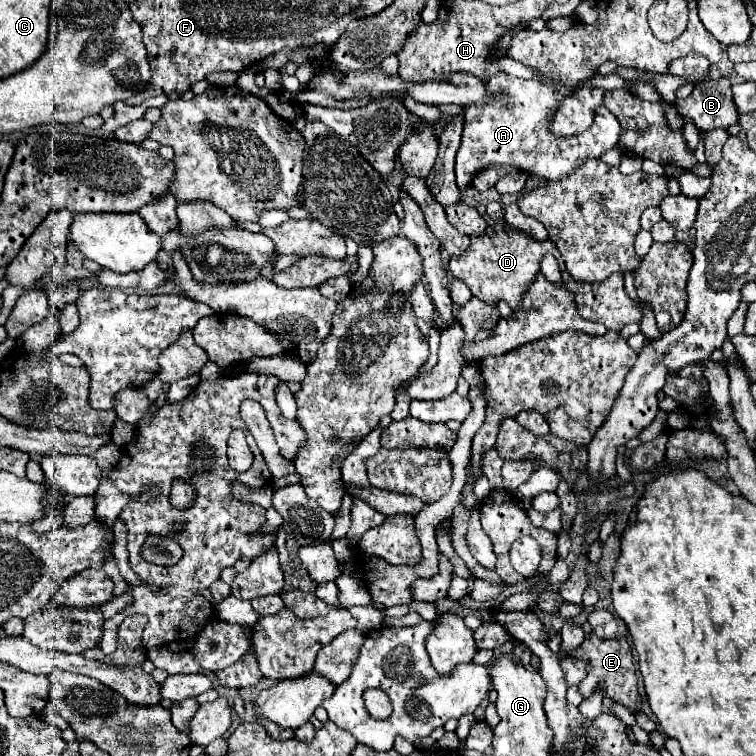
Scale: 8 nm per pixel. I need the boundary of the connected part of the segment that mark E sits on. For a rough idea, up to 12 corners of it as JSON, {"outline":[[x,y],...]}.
{"outline":[[586,635],[566,657],[588,663],[578,691],[624,707],[640,703],[626,639]]}

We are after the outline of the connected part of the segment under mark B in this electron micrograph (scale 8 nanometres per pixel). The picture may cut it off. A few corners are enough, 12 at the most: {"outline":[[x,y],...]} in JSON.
{"outline":[[730,81],[698,83],[676,101],[700,131],[738,121]]}

